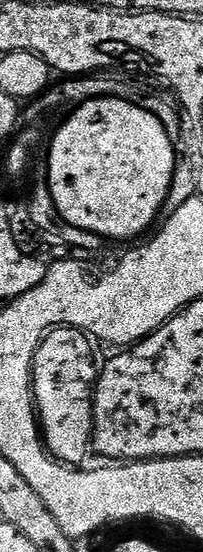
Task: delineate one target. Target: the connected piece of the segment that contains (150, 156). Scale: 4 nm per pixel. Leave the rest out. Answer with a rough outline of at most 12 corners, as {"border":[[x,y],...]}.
{"border":[[78,104],[47,184],[68,225],[148,234],[177,169],[155,114]]}

